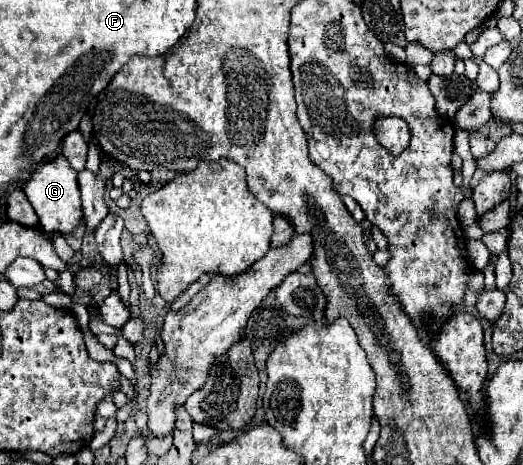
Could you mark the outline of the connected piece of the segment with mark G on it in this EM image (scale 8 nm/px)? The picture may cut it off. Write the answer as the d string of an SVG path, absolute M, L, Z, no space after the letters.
M60 154L54 160L42 164L28 184L24 186L24 192L34 206L40 226L46 232L60 232L60 234L70 234L76 226L84 222L84 212L82 212L82 200L80 200L80 186L78 186L78 172L68 164L68 160Z

